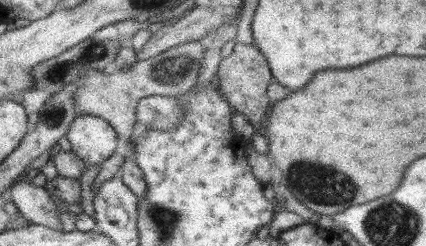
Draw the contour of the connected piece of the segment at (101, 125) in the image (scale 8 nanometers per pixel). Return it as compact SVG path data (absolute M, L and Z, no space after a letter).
M77 116L69 125L67 138L73 151L89 165L101 166L122 145L115 129L97 116Z

